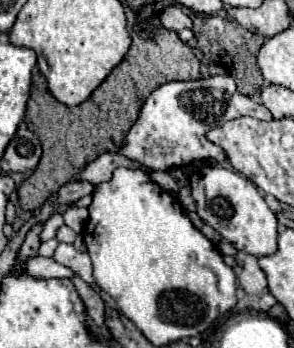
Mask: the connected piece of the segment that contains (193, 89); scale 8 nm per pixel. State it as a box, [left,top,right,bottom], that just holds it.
[118,76,272,172]

